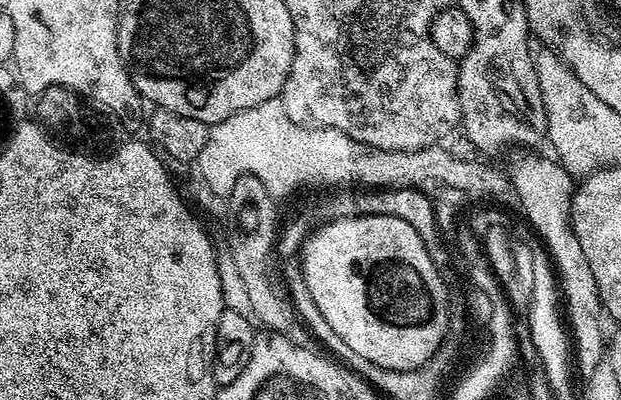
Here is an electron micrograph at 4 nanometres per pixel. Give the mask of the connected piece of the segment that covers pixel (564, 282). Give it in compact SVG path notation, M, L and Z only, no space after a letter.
M523 150L518 154L520 156L511 164L509 180L515 183L519 204L551 258L559 282L561 304L565 309L565 323L573 345L573 360L578 371L588 377L605 360L605 313L601 294L597 290L597 278L593 278L593 270L589 270L589 258L585 258L585 250L581 250L581 242L577 242L577 234L571 229L573 177L554 159L535 157L536 153L531 150Z

